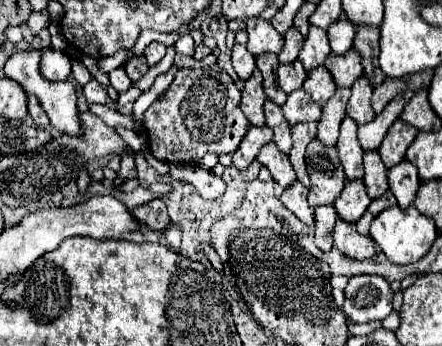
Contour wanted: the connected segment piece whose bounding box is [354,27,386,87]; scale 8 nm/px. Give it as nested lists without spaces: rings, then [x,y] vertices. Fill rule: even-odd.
[[[358,27],[356,29],[354,49],[360,53],[364,75],[370,79],[374,87],[386,79],[386,75],[378,67],[378,39],[380,39],[378,27]]]

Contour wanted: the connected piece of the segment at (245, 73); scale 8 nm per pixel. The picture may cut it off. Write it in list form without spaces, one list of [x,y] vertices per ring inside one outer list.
[[[246,31],[236,33],[236,45],[232,49],[232,67],[242,81],[246,81],[252,75],[252,71],[256,69],[254,55],[250,55],[246,49]]]

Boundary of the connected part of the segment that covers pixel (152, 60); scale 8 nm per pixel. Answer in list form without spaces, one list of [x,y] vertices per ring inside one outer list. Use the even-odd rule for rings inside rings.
[[[150,43],[146,47],[146,53],[144,53],[144,57],[146,57],[146,61],[148,61],[150,67],[156,65],[164,55],[166,55],[166,45],[162,45],[162,43]]]

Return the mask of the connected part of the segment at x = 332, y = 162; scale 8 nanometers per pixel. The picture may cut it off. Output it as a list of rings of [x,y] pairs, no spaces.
[[[314,139],[306,147],[306,165],[312,181],[308,193],[310,207],[332,205],[344,189],[346,179],[336,147],[326,147],[324,143],[318,143],[318,139]]]

